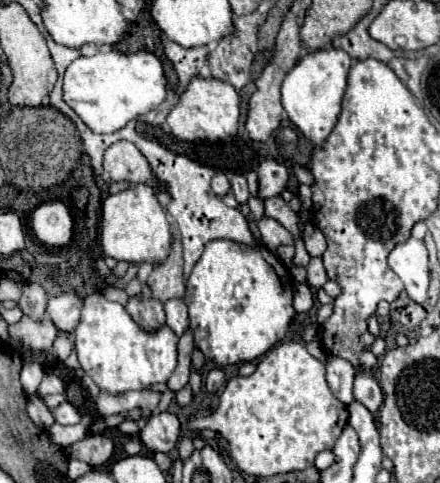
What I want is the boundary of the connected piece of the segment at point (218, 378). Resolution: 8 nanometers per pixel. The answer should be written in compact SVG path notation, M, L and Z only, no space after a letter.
M213 368L213 370L207 374L205 388L207 388L209 392L213 392L213 390L219 390L219 388L223 386L223 382L225 382L225 374L223 374L223 370L219 370L219 368Z

